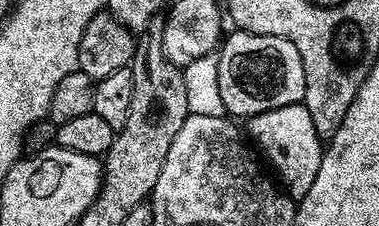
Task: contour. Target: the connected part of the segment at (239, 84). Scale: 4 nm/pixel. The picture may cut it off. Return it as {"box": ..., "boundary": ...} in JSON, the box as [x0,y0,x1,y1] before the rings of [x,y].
{"box":[217,29,305,117],"boundary":[[[238,29],[232,32],[222,40],[217,51],[217,83],[226,114],[231,117],[250,117],[269,109],[281,109],[281,105],[302,103],[305,97],[305,69],[301,65],[301,53],[297,53],[297,45],[281,37]]]}

